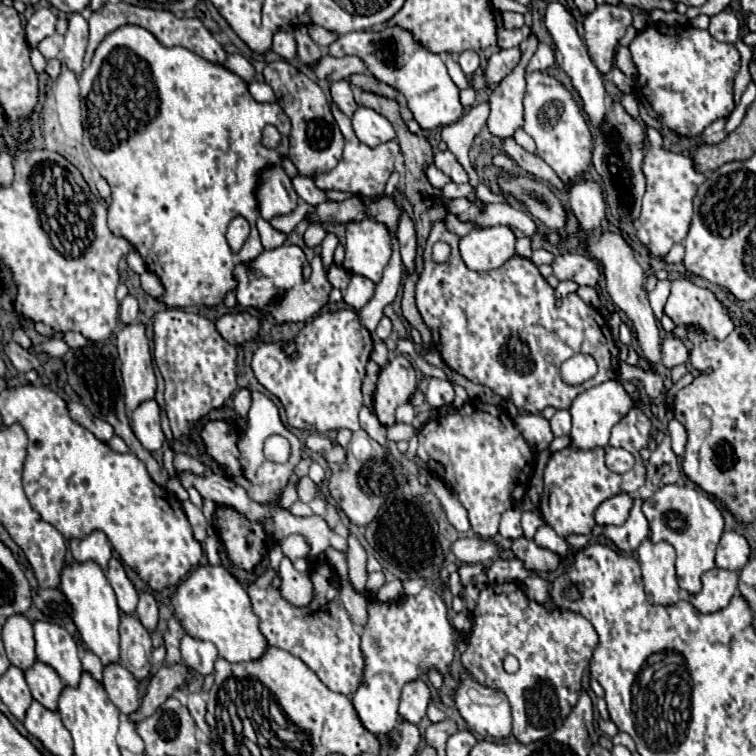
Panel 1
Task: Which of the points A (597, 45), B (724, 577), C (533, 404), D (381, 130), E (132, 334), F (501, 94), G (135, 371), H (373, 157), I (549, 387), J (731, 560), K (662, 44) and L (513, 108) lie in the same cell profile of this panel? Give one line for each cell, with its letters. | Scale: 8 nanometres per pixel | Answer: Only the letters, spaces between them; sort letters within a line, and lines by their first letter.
A
B
C I
D
E G
F L
H
J
K

